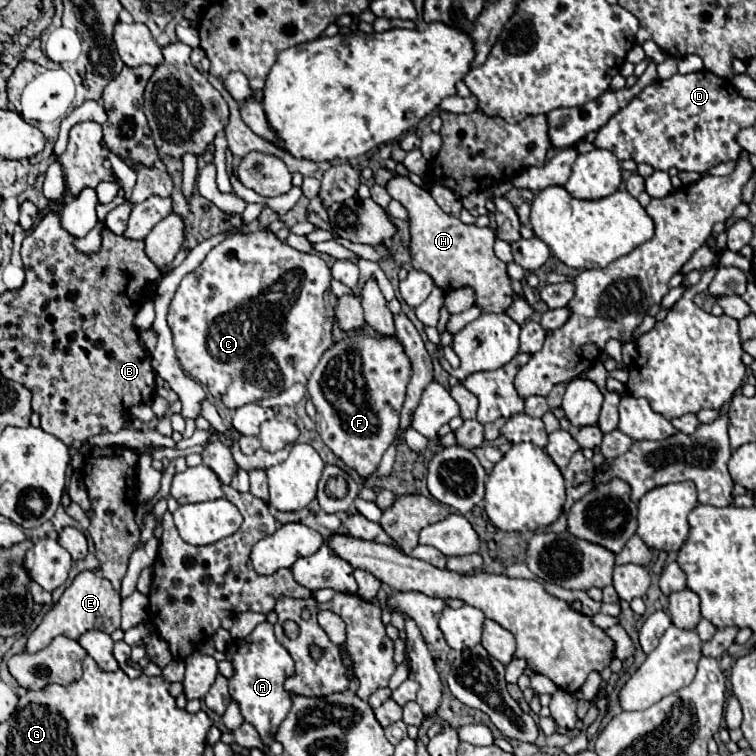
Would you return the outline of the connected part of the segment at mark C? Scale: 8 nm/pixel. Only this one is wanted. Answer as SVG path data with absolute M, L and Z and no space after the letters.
M270 230L266 232L252 232L252 234L236 234L226 238L224 242L220 242L218 246L214 246L208 256L200 262L200 266L186 274L176 290L176 296L172 300L170 312L168 312L168 326L172 330L174 336L174 348L176 348L176 356L182 364L182 368L200 384L204 384L208 388L208 392L214 398L220 398L222 404L226 408L240 408L244 404L256 402L260 398L268 398L268 396L276 396L282 390L290 388L296 382L306 384L312 370L316 368L316 364L320 362L322 354L330 348L330 336L332 336L332 306L336 306L336 296L330 292L330 270L326 266L326 262L322 258L318 258L316 254L304 254L298 252L294 248L290 248L286 242L278 240Z

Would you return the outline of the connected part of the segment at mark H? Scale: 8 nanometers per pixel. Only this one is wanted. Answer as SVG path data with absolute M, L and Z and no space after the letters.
M392 176L386 184L388 194L402 202L410 214L410 232L412 232L412 266L432 276L434 284L442 290L454 290L460 286L470 286L476 292L476 304L482 312L504 312L514 300L514 290L506 272L506 264L496 258L492 244L496 234L490 228L466 226L456 216L448 216L434 202L434 198L406 176Z

